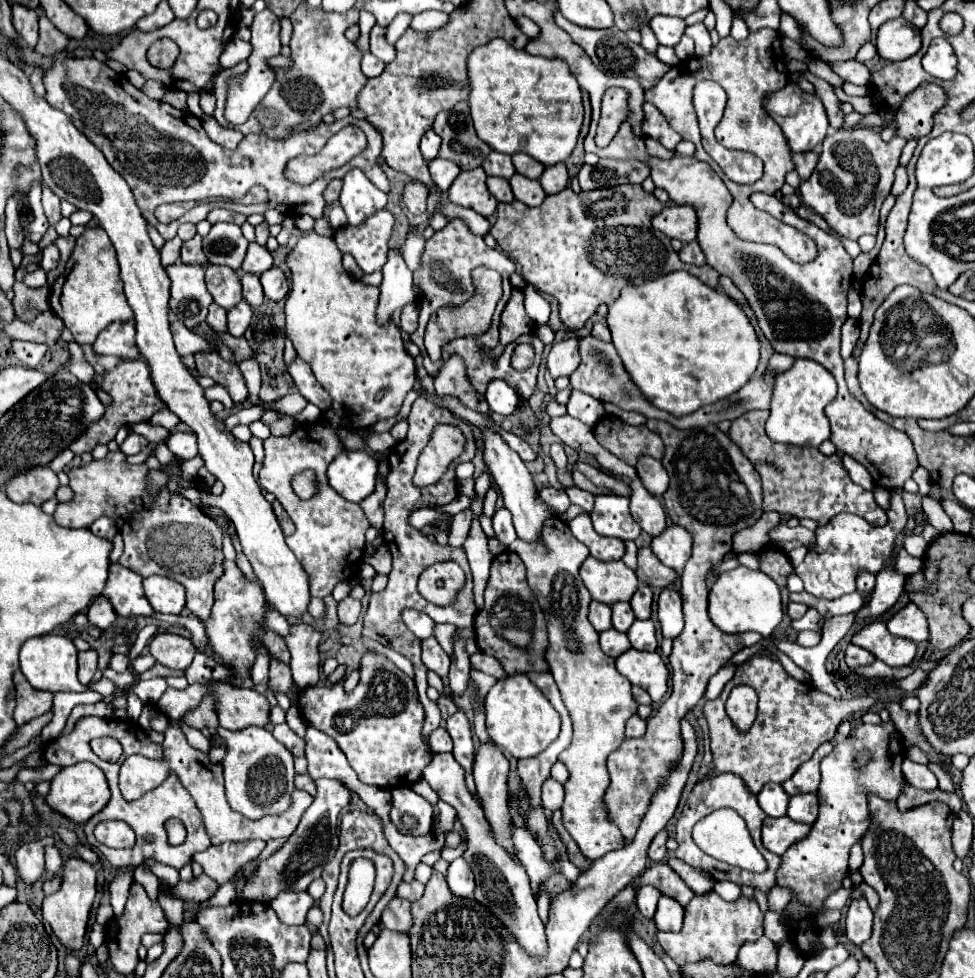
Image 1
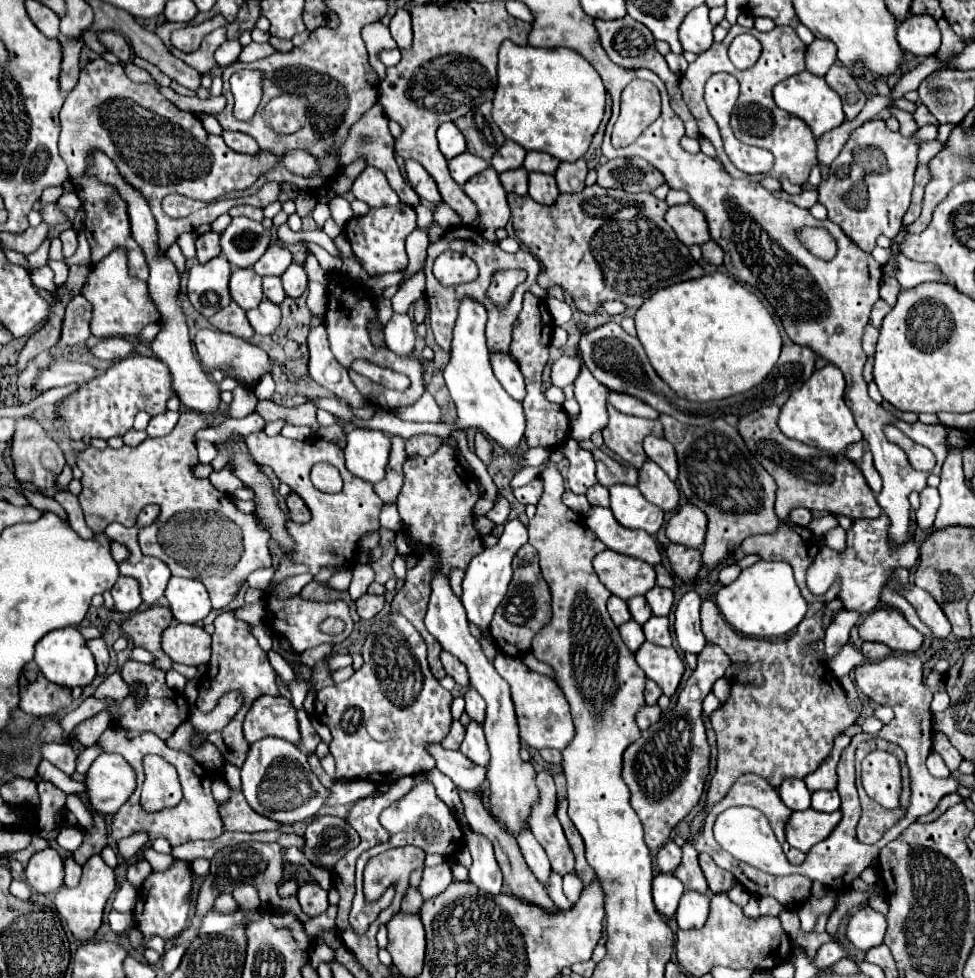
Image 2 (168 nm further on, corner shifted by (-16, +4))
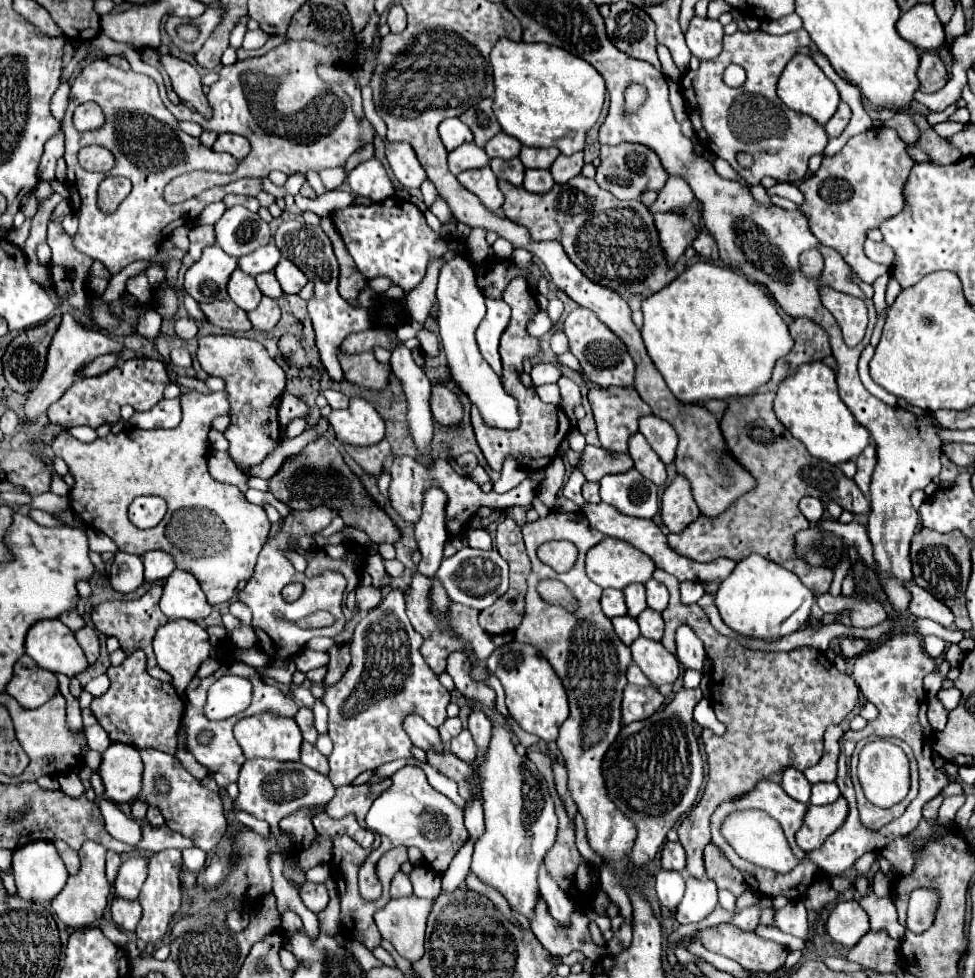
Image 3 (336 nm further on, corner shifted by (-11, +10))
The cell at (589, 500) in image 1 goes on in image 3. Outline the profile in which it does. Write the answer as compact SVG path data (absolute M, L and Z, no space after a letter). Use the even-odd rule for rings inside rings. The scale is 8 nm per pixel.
M585 482L583 484L583 498L587 500L587 502L599 502L601 498L599 498L599 484L597 482Z

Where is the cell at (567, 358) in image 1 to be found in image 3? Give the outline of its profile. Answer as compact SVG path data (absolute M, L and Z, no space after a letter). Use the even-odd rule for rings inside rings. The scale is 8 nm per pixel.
M537 364L531 370L531 378L533 378L535 386L555 384L561 378L561 370L557 364Z

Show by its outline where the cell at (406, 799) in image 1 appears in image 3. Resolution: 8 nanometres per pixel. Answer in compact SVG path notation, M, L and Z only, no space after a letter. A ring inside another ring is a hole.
M405 766L393 776L393 786L385 790L367 812L367 828L381 836L381 846L373 850L359 868L359 894L365 902L375 902L381 896L381 884L375 874L375 862L395 846L417 846L425 860L437 870L445 872L455 852L467 842L467 830L463 826L463 810L459 810L447 796L437 792L419 766Z

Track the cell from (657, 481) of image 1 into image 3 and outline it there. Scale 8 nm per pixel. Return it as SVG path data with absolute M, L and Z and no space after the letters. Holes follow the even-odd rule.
M643 416L639 422L639 432L665 464L671 464L675 460L677 434L669 422L663 422L655 416Z

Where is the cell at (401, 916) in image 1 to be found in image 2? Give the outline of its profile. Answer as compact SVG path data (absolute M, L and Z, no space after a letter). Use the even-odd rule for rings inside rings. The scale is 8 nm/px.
M410 886L408 890L406 890L406 894L404 894L404 898L402 898L402 912L408 912L408 914L416 914L416 912L420 912L420 908L422 908L422 896L420 896L420 892L414 888L414 886Z

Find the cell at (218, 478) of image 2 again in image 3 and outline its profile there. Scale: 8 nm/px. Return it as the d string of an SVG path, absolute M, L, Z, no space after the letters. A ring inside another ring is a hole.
M227 334L201 336L197 360L209 376L219 376L227 382L231 398L231 426L227 428L225 438L229 440L231 460L245 472L251 466L257 466L281 442L277 408L285 388L285 372L257 340Z

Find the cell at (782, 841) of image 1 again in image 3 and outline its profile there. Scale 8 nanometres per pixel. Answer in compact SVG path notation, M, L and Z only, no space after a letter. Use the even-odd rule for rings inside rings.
M843 796L833 804L825 806L809 804L803 824L795 834L799 848L805 852L819 848L825 842L825 838L845 822L845 818L847 818L847 800Z

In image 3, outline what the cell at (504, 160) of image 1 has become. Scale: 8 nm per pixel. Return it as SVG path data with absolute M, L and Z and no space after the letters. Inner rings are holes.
M499 132L497 136L493 136L485 146L485 152L489 158L503 158L503 160L511 160L519 156L519 150L521 150L519 140L515 140L513 136L507 136L505 132Z

